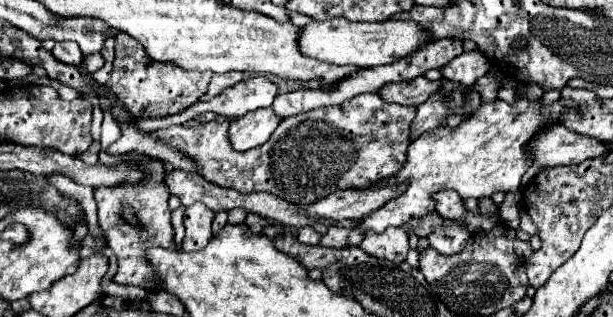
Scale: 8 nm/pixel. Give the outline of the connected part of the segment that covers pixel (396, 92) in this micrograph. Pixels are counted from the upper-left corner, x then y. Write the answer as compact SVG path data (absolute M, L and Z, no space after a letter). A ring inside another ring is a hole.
M415 77L405 83L395 83L395 85L385 85L379 95L383 101L389 103L399 103L399 105L415 105L419 107L431 93L439 93L441 81L429 81L427 77Z

